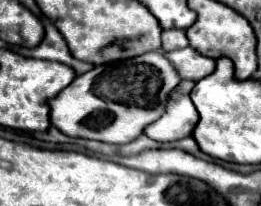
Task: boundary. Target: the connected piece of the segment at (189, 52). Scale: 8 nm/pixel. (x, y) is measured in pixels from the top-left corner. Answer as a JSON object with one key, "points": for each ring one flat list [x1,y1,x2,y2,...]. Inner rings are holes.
{"points":[[184,47,184,49,176,49,176,51,164,51,162,55,174,65,174,69,178,71,178,75,182,79,198,81,198,79,210,75,216,67,214,59,200,55,192,47]]}

